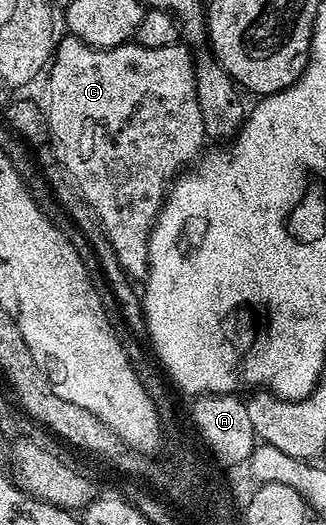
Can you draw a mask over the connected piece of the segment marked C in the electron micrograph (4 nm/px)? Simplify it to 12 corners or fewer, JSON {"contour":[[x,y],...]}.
{"contour":[[56,41],[47,132],[149,275],[207,143],[190,45]]}

